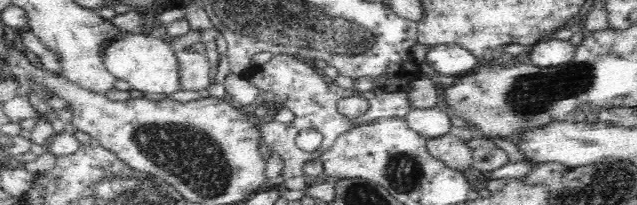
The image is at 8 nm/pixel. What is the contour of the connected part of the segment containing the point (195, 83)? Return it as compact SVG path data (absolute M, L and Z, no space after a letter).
M193 46L175 50L179 62L181 89L199 92L209 87L211 63L205 52L195 50Z

